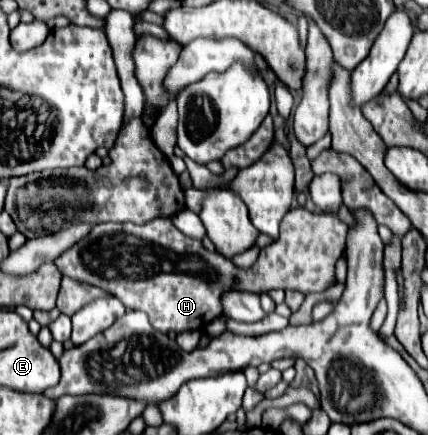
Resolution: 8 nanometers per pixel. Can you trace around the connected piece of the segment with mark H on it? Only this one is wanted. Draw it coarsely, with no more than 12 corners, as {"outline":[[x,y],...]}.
{"outline":[[305,207],[239,269],[171,219],[99,223],[55,259],[157,331],[229,289],[323,293],[347,225]]}

